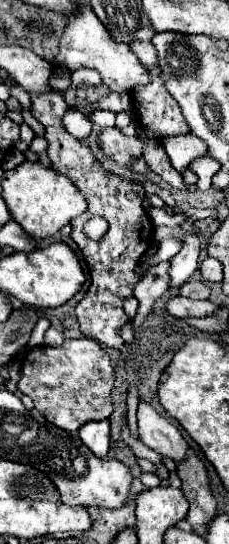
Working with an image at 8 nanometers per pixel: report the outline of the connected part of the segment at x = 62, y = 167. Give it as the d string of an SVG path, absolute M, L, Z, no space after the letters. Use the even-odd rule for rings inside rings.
M50 89L50 93L30 93L32 99L32 115L44 125L44 139L48 141L48 157L52 161L52 167L66 175L78 191L88 201L88 209L70 221L72 225L72 239L80 247L84 261L88 263L92 285L86 293L86 297L76 307L76 317L80 323L80 331L86 337L96 339L104 347L120 349L124 345L124 339L120 337L120 329L130 323L130 317L124 313L124 301L134 297L134 285L140 281L140 275L136 275L136 267L142 259L142 255L152 245L152 231L154 225L148 217L148 213L142 209L144 189L142 185L134 185L126 179L120 179L108 171L102 169L102 165L92 157L90 149L84 147L76 137L68 135L62 127L62 115L66 113L68 105L64 103L62 93L56 89ZM92 217L102 217L108 221L108 231L100 241L88 239L84 235L84 223Z

